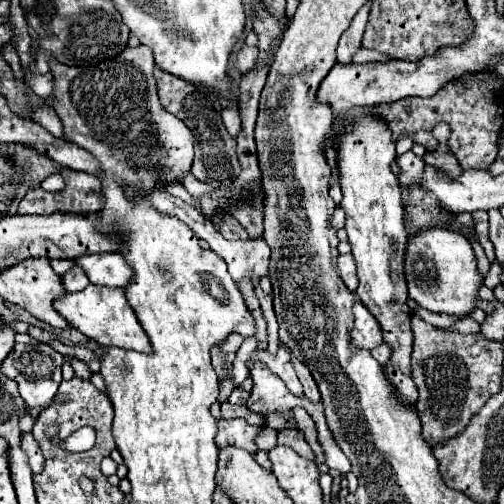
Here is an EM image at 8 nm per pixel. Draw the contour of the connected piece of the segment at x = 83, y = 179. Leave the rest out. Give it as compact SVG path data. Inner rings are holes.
M64 167L62 173L66 187L56 193L48 193L42 187L32 187L18 205L18 215L50 215L50 213L70 213L88 215L102 207L98 199L98 179L84 171L74 171Z

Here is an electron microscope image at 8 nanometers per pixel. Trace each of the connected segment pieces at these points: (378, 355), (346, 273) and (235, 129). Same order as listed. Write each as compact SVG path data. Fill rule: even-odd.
M382 343L382 345L374 347L374 349L372 349L372 355L374 355L374 359L378 359L378 363L386 365L386 363L390 361L390 355L392 355L390 345L388 345L388 343Z
M350 253L338 257L338 271L340 271L340 277L346 283L348 291L356 293L356 289L358 289L358 277L356 277L356 265L354 265L354 259L352 259Z
M230 103L224 111L222 111L222 119L224 119L224 127L226 131L236 139L240 133L240 115L238 115L238 105Z

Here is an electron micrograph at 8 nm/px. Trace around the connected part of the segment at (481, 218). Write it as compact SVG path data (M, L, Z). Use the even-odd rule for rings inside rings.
M478 211L472 215L474 217L474 225L476 225L476 237L478 237L478 243L484 247L486 251L486 257L490 261L494 261L494 247L492 247L492 241L488 237L488 213L486 211Z

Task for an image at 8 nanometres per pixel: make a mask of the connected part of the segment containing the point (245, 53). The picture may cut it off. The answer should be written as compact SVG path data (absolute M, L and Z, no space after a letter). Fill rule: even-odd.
M242 47L236 57L236 67L240 69L240 73L246 73L248 69L254 67L256 59L258 59L258 47Z

